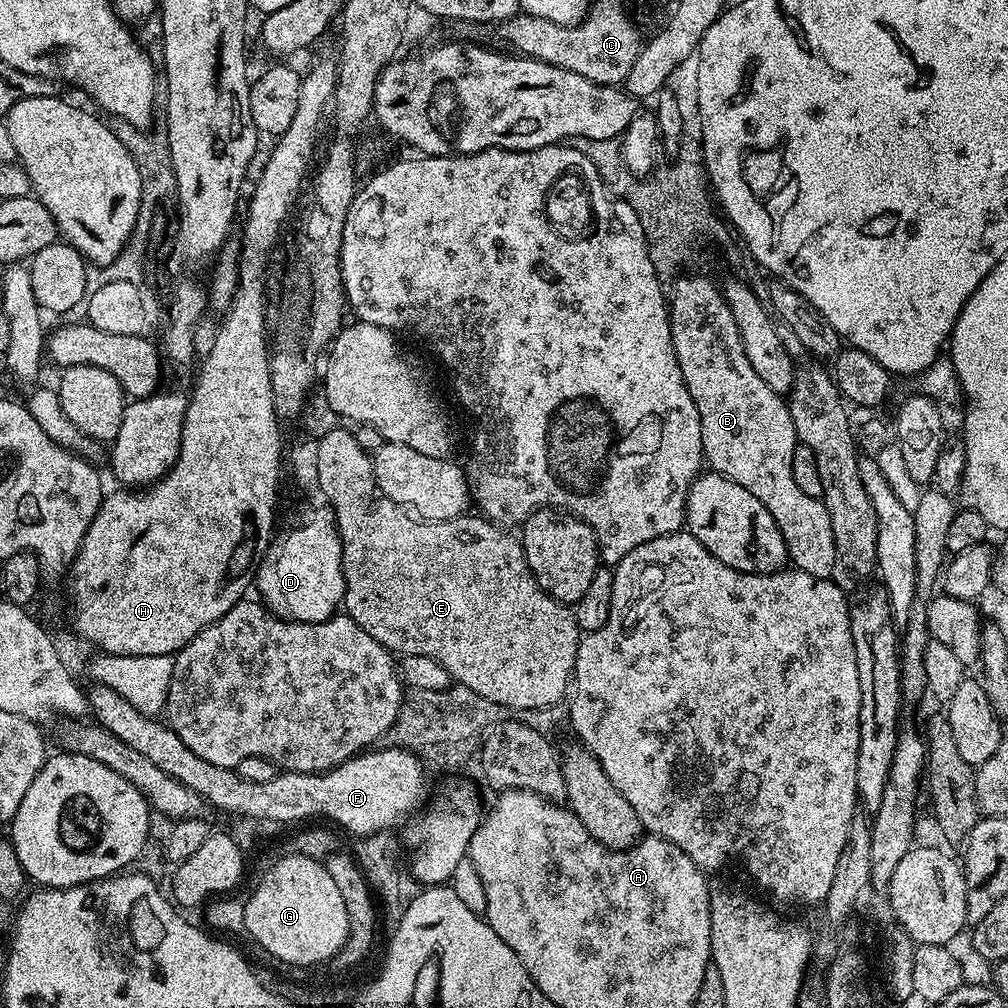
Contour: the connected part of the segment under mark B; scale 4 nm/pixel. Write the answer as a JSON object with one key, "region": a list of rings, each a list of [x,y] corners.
{"region":[[[683,276],[675,281],[676,289],[670,292],[672,341],[686,390],[690,390],[690,398],[694,398],[694,406],[698,406],[707,467],[730,478],[730,482],[738,482],[738,486],[746,486],[746,490],[750,490],[750,494],[754,494],[754,498],[758,498],[758,502],[770,510],[774,522],[778,522],[789,561],[799,571],[819,580],[827,580],[833,575],[832,571],[835,573],[838,568],[834,530],[830,526],[830,514],[826,514],[823,499],[810,498],[810,494],[805,494],[798,487],[798,482],[794,482],[792,467],[798,441],[789,405],[785,397],[770,390],[770,386],[758,378],[754,366],[750,366],[750,358],[746,358],[742,346],[742,334],[738,334],[734,314],[718,284],[704,276]]]}

